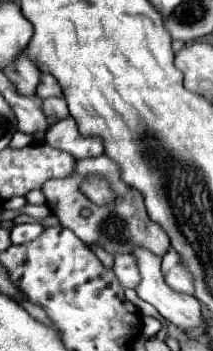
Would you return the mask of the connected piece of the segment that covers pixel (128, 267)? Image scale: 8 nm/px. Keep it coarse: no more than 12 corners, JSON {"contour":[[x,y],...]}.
{"contour":[[118,255],[114,273],[122,287],[140,283],[134,255]]}

